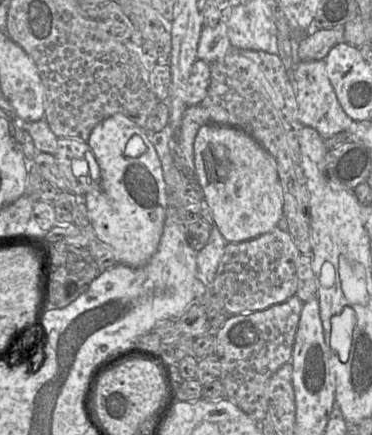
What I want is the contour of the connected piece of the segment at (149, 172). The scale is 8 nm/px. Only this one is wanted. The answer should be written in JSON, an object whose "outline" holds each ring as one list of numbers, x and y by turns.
{"outline":[[121,113,97,124,86,141,100,168,100,178,84,197,96,237,115,251,118,264,144,265,156,252,169,205,169,191,149,133]]}

